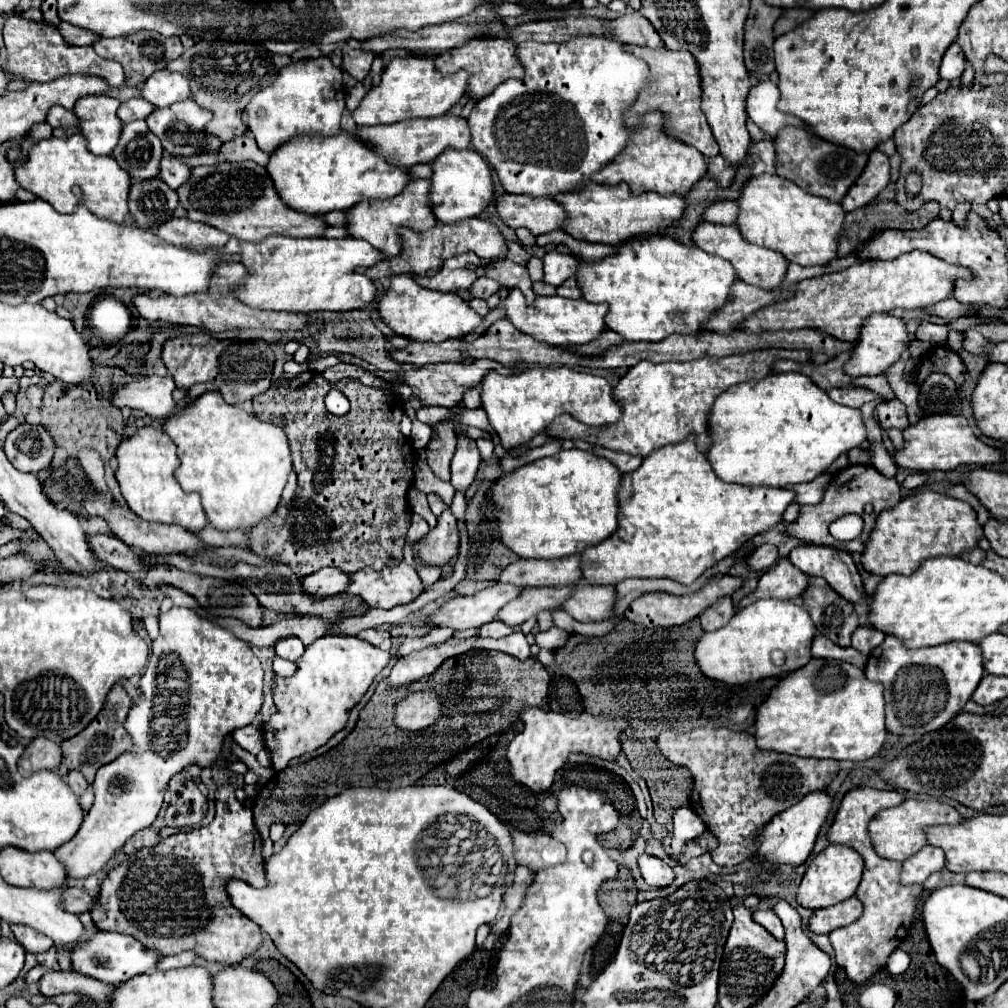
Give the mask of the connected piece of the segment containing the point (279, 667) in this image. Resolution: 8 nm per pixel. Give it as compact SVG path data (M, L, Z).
M275 656L273 662L273 670L275 675L282 677L292 676L296 672L296 663L290 663L288 667L290 671L286 671L286 660Z

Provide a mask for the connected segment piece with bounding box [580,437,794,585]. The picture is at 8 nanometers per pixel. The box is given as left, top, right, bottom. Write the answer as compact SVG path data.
M692 437L688 441L680 441L676 445L664 445L650 453L642 461L642 465L634 473L624 473L624 481L620 481L620 521L616 533L602 541L600 545L592 545L592 549L584 549L580 555L584 557L582 577L590 585L616 585L626 577L640 579L672 579L682 585L690 585L714 563L730 557L738 547L750 541L754 535L768 531L778 521L782 521L782 513L792 503L794 493L776 487L748 487L748 485L732 485L724 483L712 471L704 453L698 451Z

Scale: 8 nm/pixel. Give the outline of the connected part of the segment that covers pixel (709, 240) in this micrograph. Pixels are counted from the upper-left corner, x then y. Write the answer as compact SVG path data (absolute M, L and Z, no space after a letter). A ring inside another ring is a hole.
M698 223L698 227L694 229L692 233L692 241L706 253L712 253L712 255L718 255L722 259L728 259L734 269L736 269L736 277L748 285L756 285L760 289L774 289L782 283L784 275L786 275L786 267L788 267L788 261L776 253L776 251L770 251L766 247L758 247L758 245L752 245L748 241L742 239L740 231L736 225L714 225L714 223Z

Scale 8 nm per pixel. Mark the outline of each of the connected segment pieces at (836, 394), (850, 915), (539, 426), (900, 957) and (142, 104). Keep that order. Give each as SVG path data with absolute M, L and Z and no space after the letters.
M862 387L830 389L828 395L830 395L832 401L836 401L836 403L840 403L840 405L846 405L846 407L852 407L852 409L860 409L864 403L870 403L870 401L880 399L880 395L872 393L870 389L862 389Z
M850 897L834 907L816 909L808 921L808 929L812 933L828 935L838 927L846 927L848 923L856 921L862 915L862 903L856 897Z
M532 367L508 377L490 371L482 379L482 409L504 449L528 443L562 413L594 427L610 425L622 415L622 407L612 399L612 387L604 377L572 371L568 367Z
M896 949L896 951L888 957L884 969L886 969L888 973L892 973L892 975L900 975L900 973L904 973L904 971L908 969L908 963L910 963L908 953L904 953L902 949Z
M134 97L120 105L118 117L122 123L128 123L128 121L136 121L136 119L146 119L148 113L152 113L152 111L154 111L154 107L148 101L144 101L142 97Z

